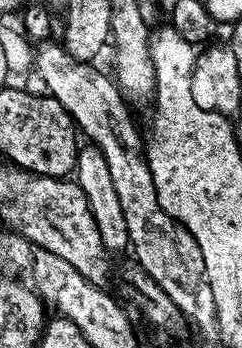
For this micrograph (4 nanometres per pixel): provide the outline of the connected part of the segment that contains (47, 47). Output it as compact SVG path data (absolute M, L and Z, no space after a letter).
M42 42L37 45L38 53L34 56L34 64L38 67L38 76L46 83L45 91L68 110L68 114L74 119L77 131L81 133L87 141L97 145L104 154L104 162L108 162L108 174L112 177L112 183L116 189L120 207L124 209L124 223L128 225L128 238L130 248L134 252L133 259L138 263L148 275L154 273L154 256L166 256L166 236L158 232L156 228L156 210L161 210L160 198L156 198L156 182L152 182L152 170L146 161L144 151L144 136L138 133L138 128L134 125L134 116L130 113L131 105L123 96L117 83L109 75L106 76L100 69L94 68L93 63L74 60L66 52L61 43Z

